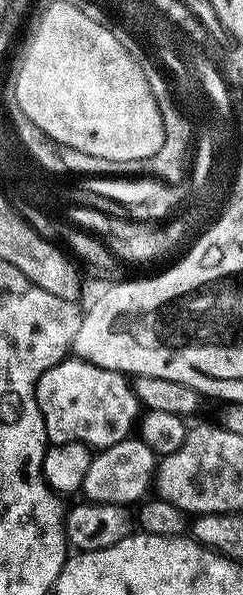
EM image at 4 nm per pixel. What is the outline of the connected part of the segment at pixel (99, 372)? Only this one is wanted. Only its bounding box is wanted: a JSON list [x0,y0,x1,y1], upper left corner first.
[34,357,140,449]

